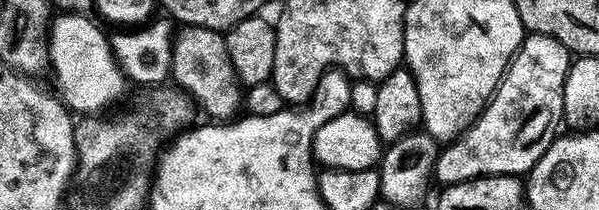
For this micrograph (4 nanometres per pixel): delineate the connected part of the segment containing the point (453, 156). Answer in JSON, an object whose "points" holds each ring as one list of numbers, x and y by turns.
{"points":[[526,34,521,48,513,54,513,60,505,70,505,76,489,98,489,103,482,109,481,115,466,129,465,134,444,144,440,148,437,163,433,166,433,175,441,185,450,187,463,181,478,179,484,175,516,175,524,176,547,153,563,127,563,85,567,81,567,73,571,62,571,52,555,37]]}

